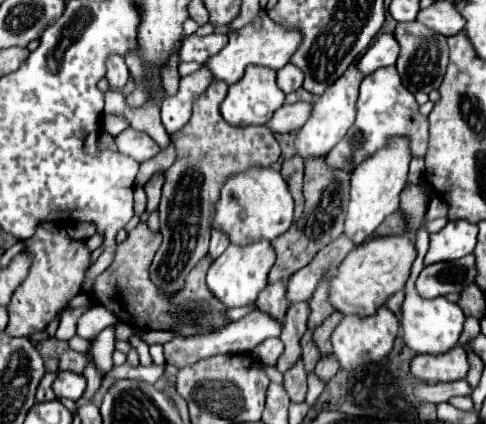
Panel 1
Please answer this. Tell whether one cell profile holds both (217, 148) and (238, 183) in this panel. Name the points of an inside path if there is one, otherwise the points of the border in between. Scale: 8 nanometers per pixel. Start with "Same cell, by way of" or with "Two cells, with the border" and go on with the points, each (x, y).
Two cells, with the border (213, 214), (214, 201), (218, 199), (222, 183), (225, 183), (225, 180), (230, 175), (236, 174), (238, 171), (245, 171), (248, 167), (273, 165)

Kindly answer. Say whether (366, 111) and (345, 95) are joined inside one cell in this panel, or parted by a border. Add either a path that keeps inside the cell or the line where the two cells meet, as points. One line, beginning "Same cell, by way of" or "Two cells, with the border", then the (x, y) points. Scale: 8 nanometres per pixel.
Two cells, with the border (324, 157), (339, 143), (343, 136), (347, 135), (349, 128), (353, 125), (356, 118), (356, 101), (364, 77)

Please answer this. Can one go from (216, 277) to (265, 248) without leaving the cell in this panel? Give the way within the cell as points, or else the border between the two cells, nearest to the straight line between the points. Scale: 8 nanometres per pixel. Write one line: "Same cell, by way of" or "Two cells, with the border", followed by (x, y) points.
Same cell, by way of (244, 269)

